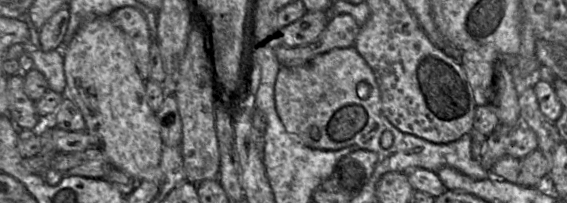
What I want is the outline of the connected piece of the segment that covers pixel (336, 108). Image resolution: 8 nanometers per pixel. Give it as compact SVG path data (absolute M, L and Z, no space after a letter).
M354 46L333 49L300 66L281 66L274 98L286 131L306 146L319 150L339 150L355 144L375 129L381 114L375 75Z

